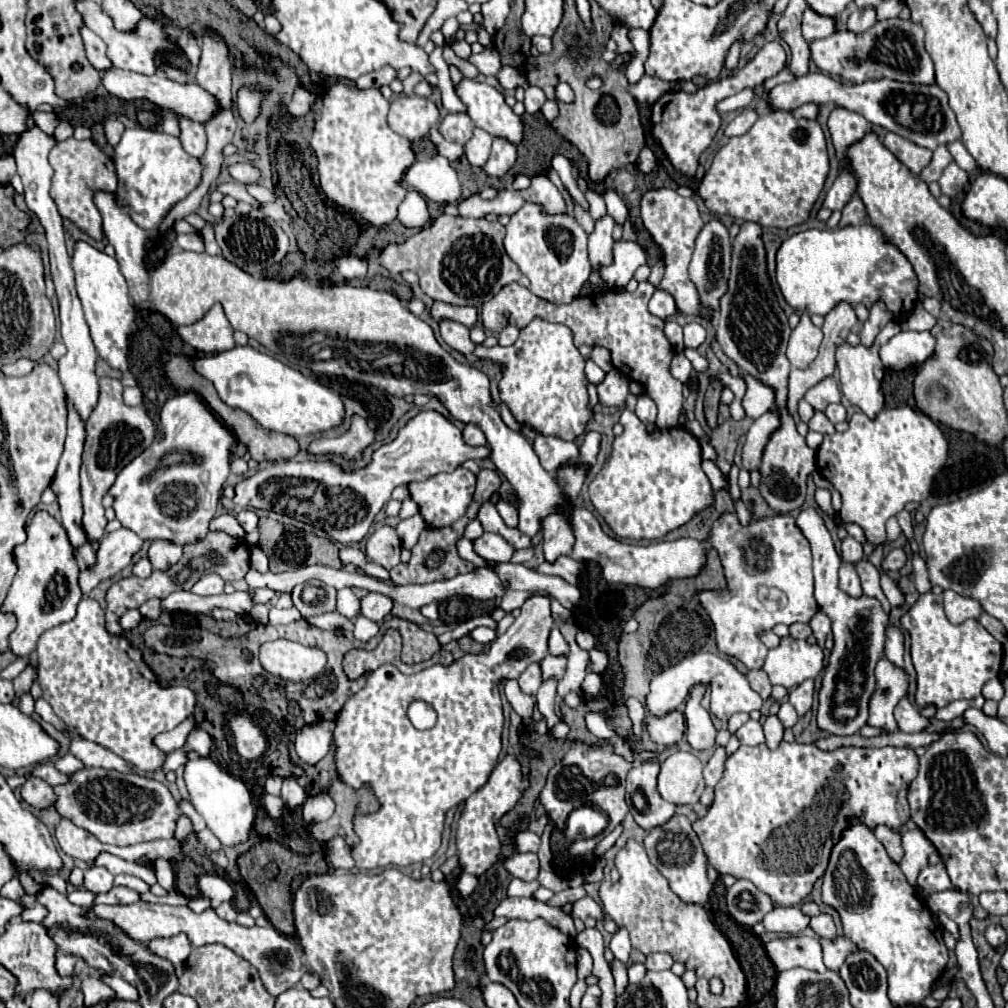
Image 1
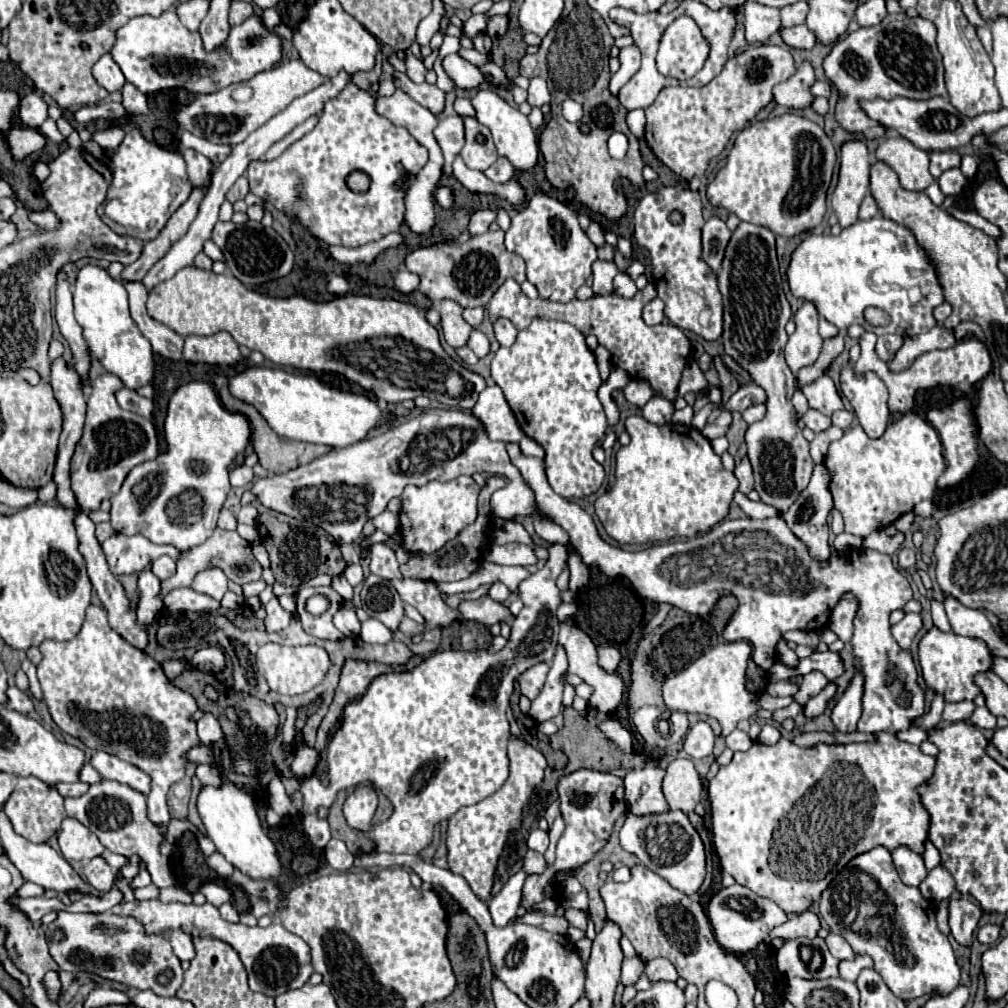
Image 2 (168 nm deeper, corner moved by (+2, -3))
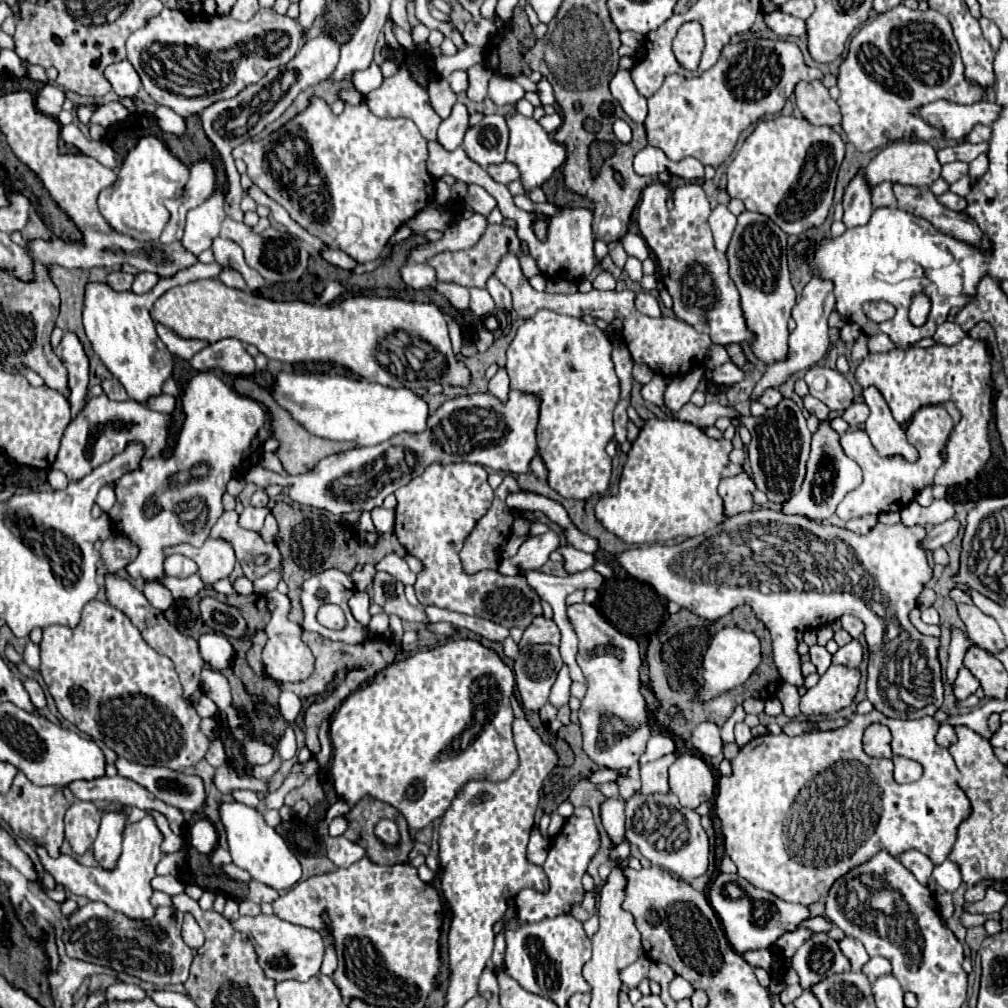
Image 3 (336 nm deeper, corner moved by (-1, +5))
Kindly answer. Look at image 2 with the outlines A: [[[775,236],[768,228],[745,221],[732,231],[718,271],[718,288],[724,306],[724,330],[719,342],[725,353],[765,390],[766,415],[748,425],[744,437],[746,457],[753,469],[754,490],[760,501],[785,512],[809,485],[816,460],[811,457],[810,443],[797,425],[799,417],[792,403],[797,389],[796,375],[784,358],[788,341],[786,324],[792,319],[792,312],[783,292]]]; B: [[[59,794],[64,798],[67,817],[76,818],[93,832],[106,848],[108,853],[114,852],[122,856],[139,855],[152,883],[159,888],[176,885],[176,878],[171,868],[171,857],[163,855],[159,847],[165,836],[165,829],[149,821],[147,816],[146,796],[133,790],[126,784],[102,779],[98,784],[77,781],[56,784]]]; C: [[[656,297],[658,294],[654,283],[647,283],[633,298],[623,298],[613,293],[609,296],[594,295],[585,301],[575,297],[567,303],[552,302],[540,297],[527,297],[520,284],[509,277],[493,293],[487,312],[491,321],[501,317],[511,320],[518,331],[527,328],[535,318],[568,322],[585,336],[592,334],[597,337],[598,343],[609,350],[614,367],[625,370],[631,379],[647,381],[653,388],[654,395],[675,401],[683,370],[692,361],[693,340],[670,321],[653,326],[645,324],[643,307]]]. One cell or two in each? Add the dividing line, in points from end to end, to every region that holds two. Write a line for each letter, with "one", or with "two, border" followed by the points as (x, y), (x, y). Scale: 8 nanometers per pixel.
A: one
B: two, border (90, 785), (81, 795), (76, 797), (67, 796), (64, 799)
C: one

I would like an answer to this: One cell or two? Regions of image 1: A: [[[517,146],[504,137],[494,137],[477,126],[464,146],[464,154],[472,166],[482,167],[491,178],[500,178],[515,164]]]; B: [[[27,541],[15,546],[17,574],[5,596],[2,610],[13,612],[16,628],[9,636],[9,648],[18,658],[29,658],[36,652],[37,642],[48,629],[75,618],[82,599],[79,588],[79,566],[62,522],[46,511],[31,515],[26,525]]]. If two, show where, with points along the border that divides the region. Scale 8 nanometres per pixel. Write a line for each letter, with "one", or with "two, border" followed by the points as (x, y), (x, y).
A: two, border (494, 137), (491, 141), (489, 155), (483, 167)
B: one

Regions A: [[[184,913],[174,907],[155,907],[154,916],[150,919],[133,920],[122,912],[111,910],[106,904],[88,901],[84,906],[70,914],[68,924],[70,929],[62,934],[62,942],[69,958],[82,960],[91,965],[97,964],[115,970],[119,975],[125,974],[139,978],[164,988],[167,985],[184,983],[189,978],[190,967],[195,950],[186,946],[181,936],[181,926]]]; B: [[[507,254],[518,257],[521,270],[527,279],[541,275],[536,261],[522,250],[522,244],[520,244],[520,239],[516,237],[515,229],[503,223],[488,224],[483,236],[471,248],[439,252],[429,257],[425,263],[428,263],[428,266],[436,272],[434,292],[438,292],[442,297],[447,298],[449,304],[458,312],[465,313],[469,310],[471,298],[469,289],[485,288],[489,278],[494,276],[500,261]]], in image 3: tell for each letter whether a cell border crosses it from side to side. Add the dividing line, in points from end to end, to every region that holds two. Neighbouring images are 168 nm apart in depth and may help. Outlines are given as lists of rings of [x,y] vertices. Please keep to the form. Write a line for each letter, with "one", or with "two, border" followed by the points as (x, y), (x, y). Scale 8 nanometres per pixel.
A: one
B: two, border (435, 284), (437, 282), (452, 281), (469, 288)

